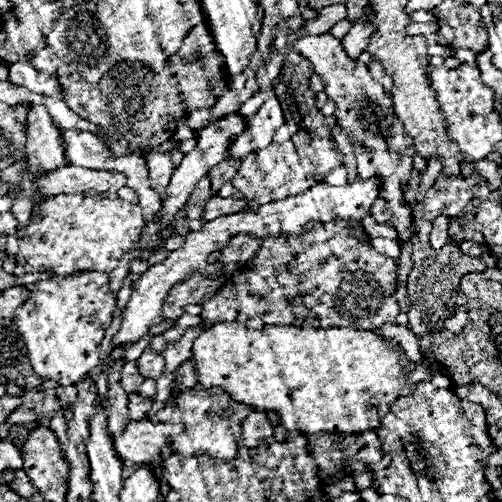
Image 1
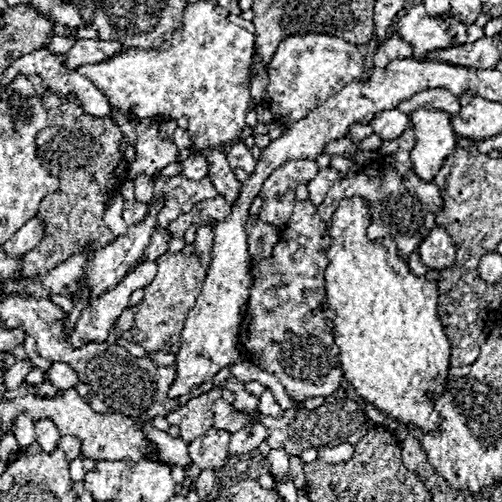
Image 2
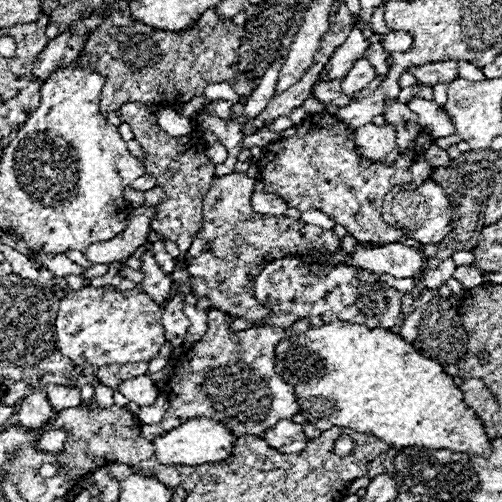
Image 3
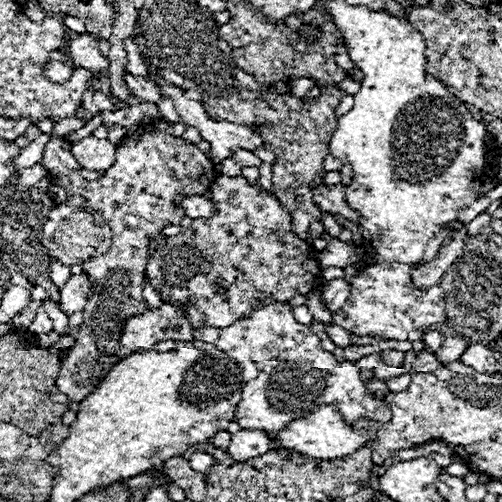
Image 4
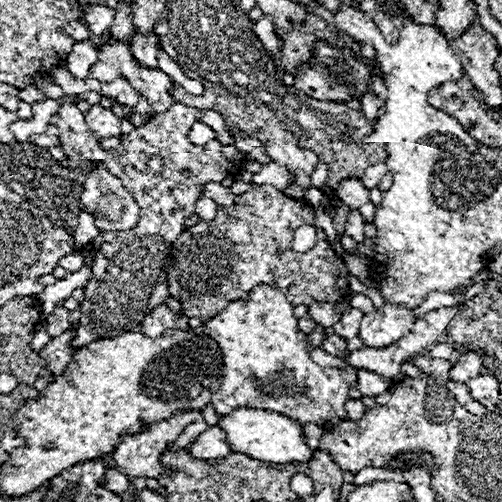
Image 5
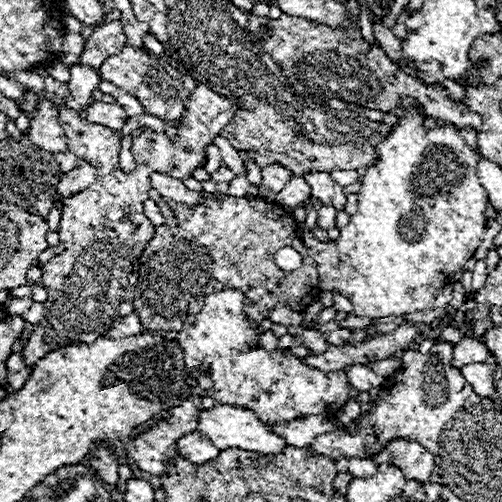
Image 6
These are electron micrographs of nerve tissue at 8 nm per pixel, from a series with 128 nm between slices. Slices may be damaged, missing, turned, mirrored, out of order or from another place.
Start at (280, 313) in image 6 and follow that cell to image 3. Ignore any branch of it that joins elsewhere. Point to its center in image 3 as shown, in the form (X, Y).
(175, 324)

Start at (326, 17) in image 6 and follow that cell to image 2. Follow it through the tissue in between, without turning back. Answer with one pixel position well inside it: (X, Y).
(202, 72)

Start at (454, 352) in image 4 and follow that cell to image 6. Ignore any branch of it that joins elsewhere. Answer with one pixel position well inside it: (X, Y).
(470, 350)

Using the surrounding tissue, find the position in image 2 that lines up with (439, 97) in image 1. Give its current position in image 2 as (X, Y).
(116, 454)

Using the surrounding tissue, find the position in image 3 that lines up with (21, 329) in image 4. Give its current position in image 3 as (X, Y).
(480, 291)

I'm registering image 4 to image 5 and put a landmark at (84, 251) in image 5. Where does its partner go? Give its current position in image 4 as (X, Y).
(60, 282)

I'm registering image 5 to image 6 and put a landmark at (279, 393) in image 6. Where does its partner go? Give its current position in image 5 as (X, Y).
(282, 396)

